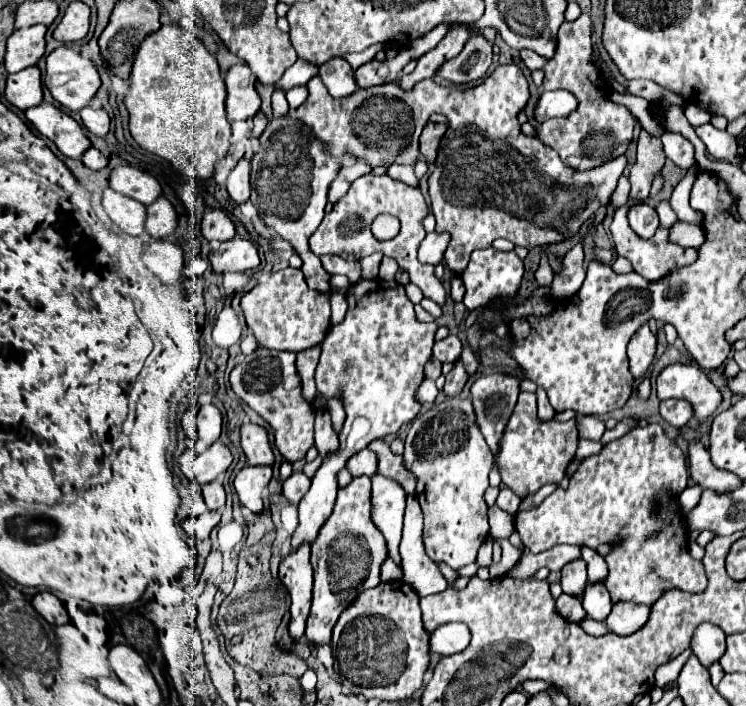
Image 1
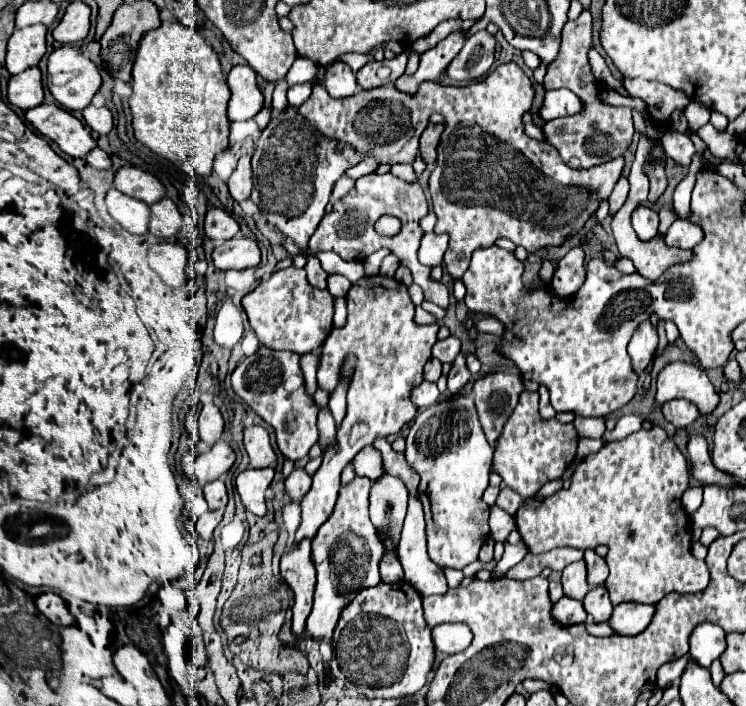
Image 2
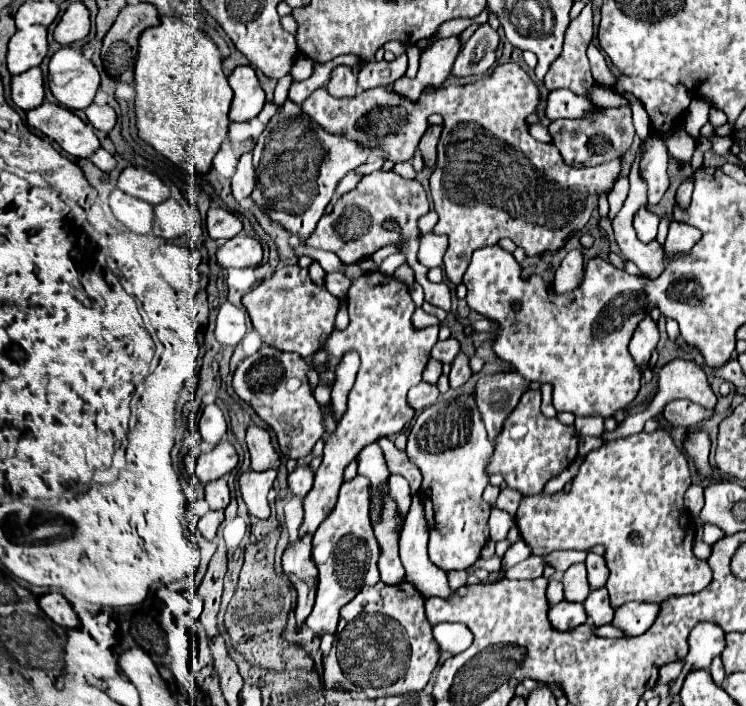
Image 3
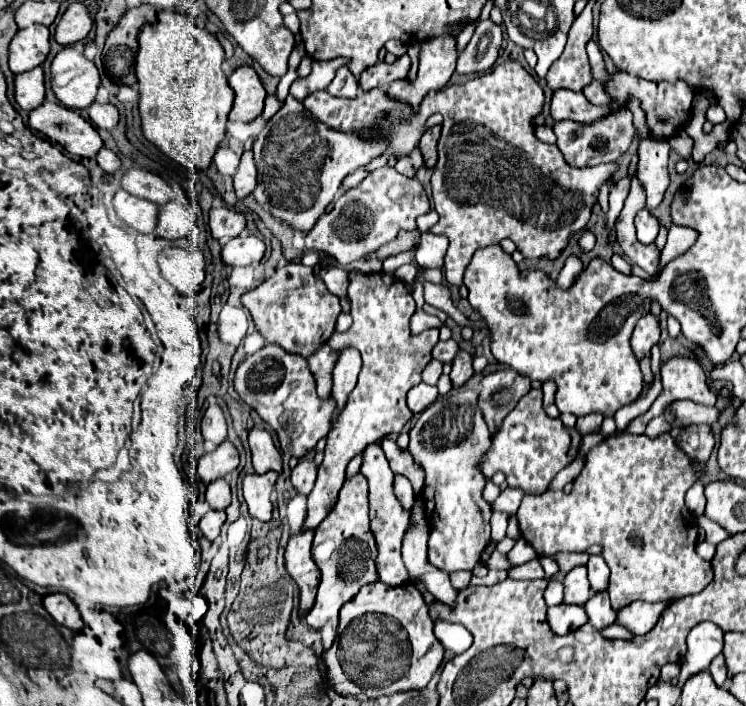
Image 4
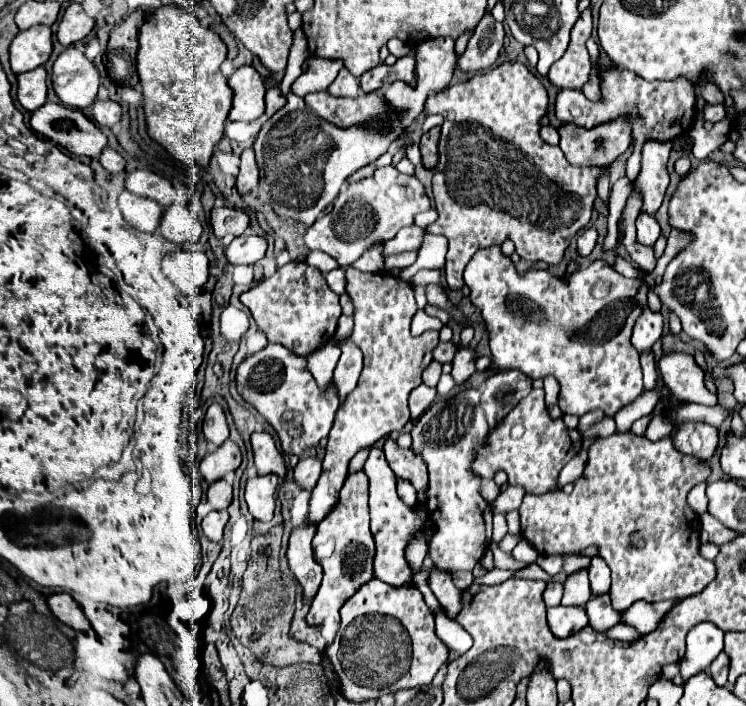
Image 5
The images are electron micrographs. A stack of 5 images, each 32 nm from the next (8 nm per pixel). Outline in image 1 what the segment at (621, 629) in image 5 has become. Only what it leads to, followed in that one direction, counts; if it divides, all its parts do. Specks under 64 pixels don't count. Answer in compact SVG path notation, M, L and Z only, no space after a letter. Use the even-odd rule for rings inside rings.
M584 618L584 620L578 622L578 624L580 624L580 628L582 628L586 634L594 634L596 637L602 636L602 634L608 632L608 628L606 628L604 624L600 624L600 622L592 620L592 618Z

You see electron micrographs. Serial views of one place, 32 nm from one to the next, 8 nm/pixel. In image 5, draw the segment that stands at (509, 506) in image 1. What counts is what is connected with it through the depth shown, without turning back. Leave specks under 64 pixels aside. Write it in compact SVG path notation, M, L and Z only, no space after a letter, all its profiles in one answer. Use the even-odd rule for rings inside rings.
M506 486L502 490L502 494L492 502L492 510L494 512L512 512L512 510L518 510L520 504L522 504L522 498L524 498L524 490L522 488L516 488L516 486Z

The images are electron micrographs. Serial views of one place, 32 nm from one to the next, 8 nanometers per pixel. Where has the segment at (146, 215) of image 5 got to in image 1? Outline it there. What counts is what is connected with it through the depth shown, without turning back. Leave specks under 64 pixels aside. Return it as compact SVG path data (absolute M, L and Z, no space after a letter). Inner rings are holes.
M110 188L102 192L102 206L110 220L126 234L140 236L144 234L144 220L146 220L146 206L126 198L124 194L118 194Z

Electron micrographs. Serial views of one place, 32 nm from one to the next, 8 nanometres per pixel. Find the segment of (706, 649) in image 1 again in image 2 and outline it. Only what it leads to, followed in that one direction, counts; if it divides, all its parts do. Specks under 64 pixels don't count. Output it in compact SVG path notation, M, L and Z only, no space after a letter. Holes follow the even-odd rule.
M704 622L696 626L690 636L690 658L694 658L700 666L710 668L710 664L718 660L726 650L724 636L724 630L720 630L716 624Z

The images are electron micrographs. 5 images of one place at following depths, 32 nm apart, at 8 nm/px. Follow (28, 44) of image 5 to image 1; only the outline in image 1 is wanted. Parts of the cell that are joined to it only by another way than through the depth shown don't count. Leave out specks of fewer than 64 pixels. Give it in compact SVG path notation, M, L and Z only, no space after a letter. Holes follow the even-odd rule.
M44 24L12 32L12 36L6 42L6 58L4 58L4 66L10 74L34 66L44 56L46 52L44 34L46 34Z

